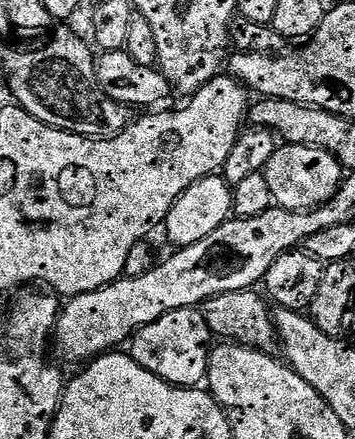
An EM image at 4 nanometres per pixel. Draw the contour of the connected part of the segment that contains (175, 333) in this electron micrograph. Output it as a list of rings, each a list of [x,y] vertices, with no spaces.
[[[177,308],[134,333],[128,344],[128,355],[164,382],[178,388],[196,388],[205,381],[206,368],[210,365],[210,340],[210,327],[198,308]]]

